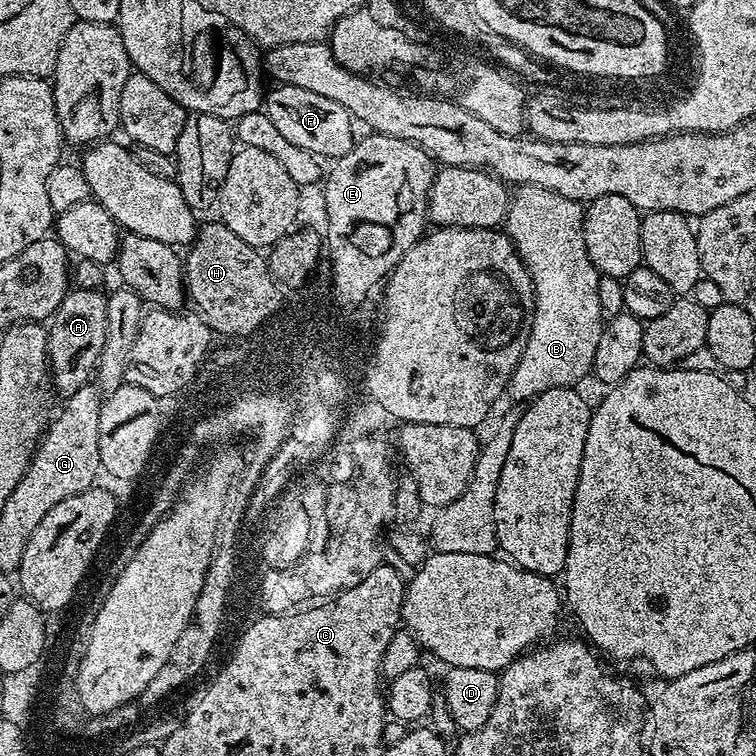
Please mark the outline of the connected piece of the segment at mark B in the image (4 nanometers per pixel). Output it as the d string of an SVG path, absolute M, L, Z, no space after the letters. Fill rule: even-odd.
M536 184L517 187L508 205L506 231L519 250L524 265L528 267L536 291L532 333L506 392L509 397L512 395L513 401L531 402L551 388L579 385L579 380L592 372L594 350L598 350L598 338L606 323L598 306L598 282L601 275L586 254L584 214L581 205L575 200L567 200L565 196L539 188Z

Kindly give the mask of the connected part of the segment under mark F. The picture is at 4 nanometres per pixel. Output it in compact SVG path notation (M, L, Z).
M276 84L272 89L267 89L263 97L262 110L289 142L294 142L294 146L302 146L302 150L312 152L315 156L337 158L346 155L353 148L352 116L346 110L346 106L338 106L338 102L322 98L322 94L314 94L298 86Z

